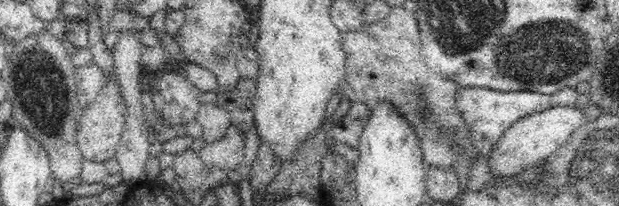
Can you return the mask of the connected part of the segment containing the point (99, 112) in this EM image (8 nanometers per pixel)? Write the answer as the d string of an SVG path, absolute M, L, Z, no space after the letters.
M105 82L93 102L83 110L78 127L78 147L83 159L104 164L115 157L126 122L127 106L121 95L119 83Z

